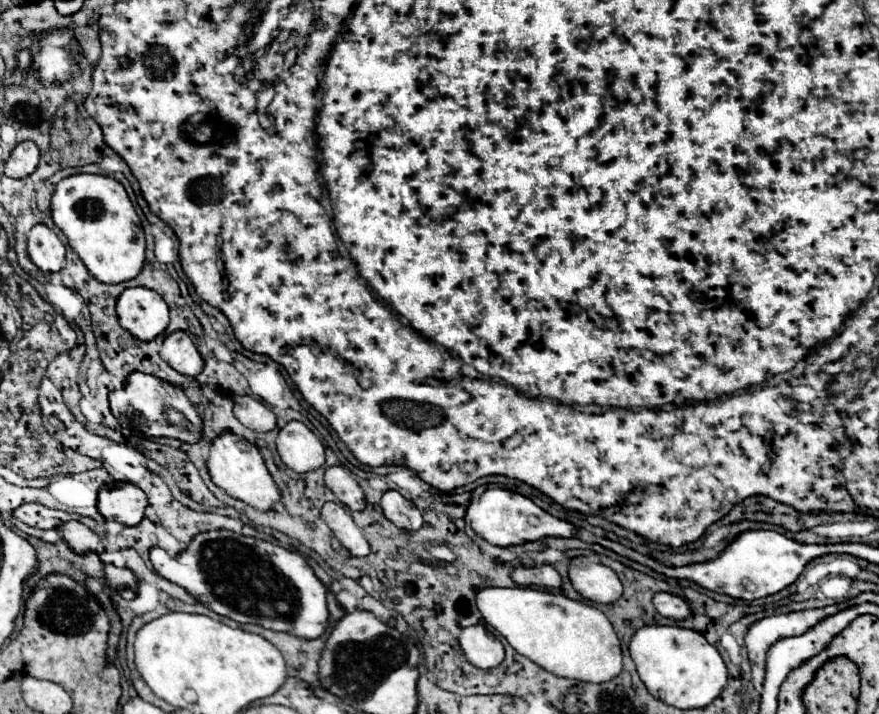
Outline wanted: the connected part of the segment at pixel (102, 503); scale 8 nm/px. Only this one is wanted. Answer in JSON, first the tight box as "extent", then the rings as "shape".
{"extent":[97,483,147,525],"shape":[[[121,483],[119,487],[101,487],[97,509],[105,519],[119,521],[123,525],[139,525],[147,507],[147,495],[133,483]]]}

